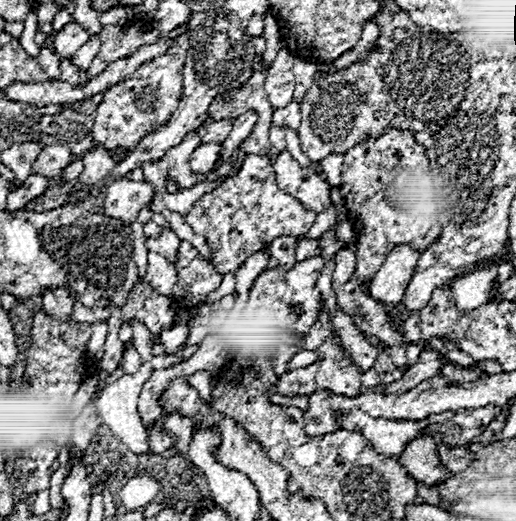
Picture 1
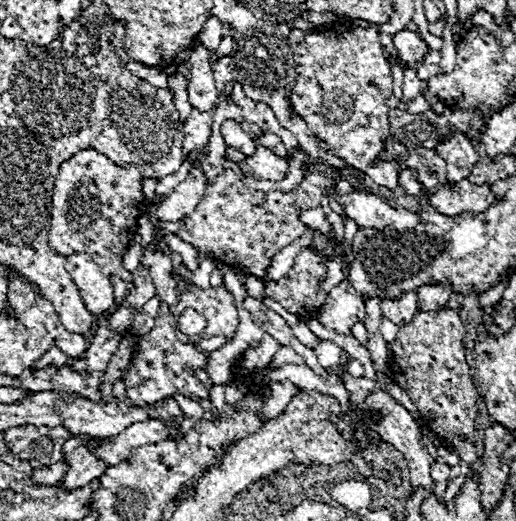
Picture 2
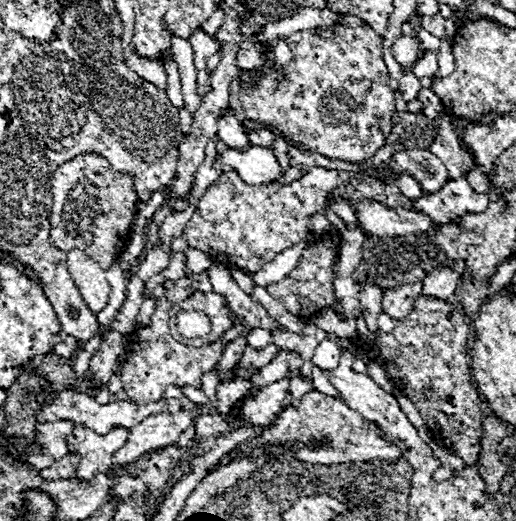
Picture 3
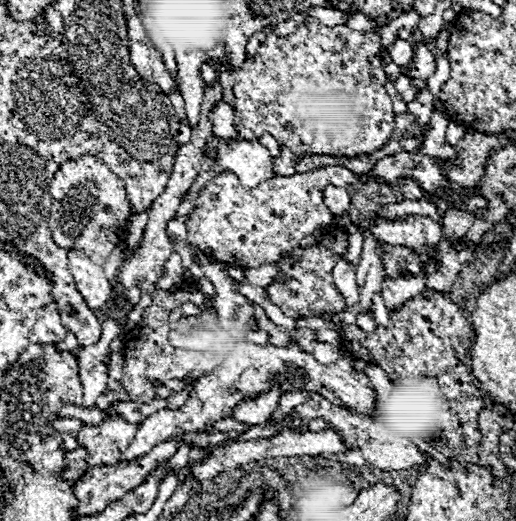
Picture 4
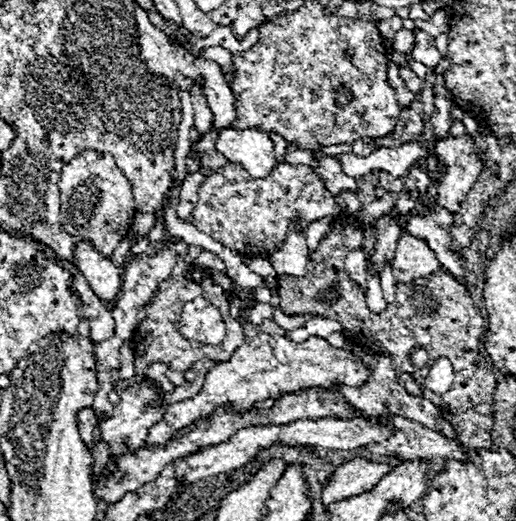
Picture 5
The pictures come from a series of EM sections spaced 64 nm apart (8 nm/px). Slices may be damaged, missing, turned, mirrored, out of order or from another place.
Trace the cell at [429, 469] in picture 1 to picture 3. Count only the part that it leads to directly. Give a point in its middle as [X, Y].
[97, 451]

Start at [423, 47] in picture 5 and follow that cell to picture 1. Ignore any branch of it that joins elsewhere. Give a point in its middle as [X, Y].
[48, 61]

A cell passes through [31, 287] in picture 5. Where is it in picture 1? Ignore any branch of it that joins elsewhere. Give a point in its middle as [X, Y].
[499, 331]

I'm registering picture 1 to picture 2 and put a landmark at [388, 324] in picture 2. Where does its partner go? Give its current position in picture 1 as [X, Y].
[100, 319]

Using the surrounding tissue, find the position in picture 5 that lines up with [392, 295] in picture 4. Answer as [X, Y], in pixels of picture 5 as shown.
[402, 283]

